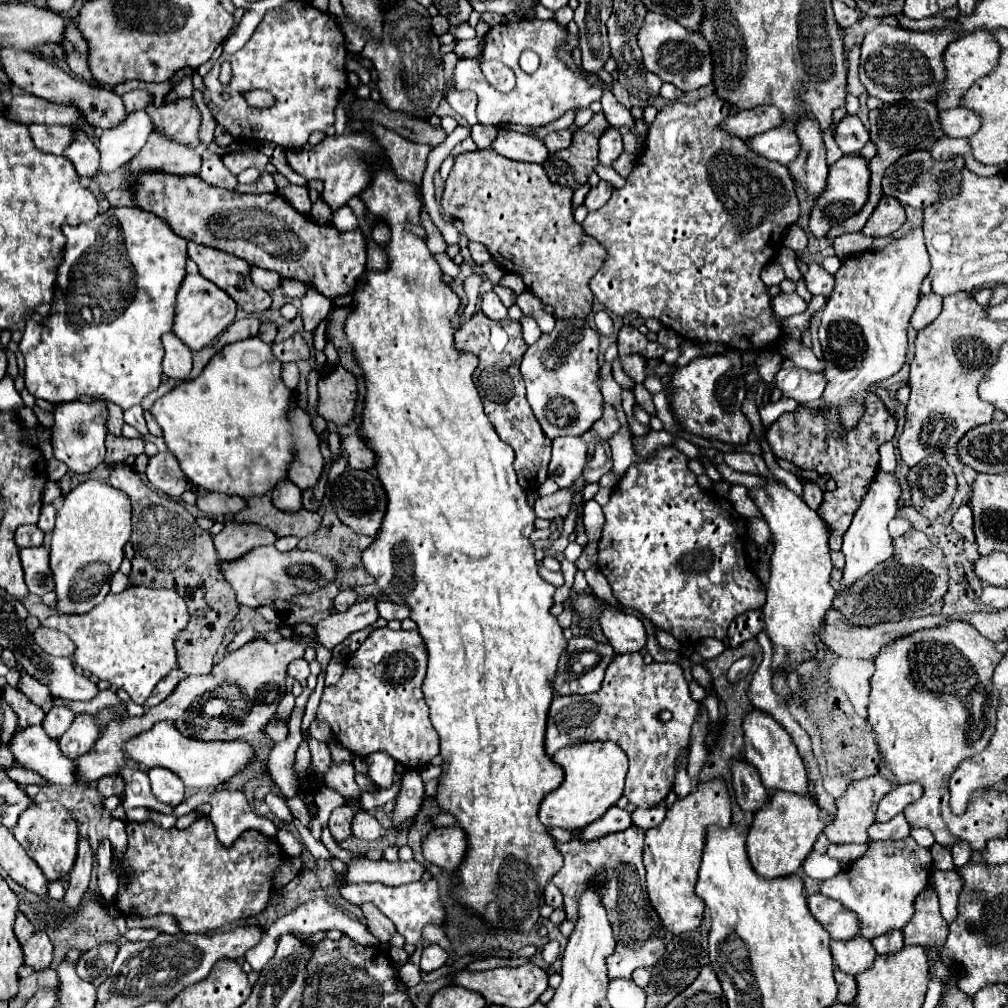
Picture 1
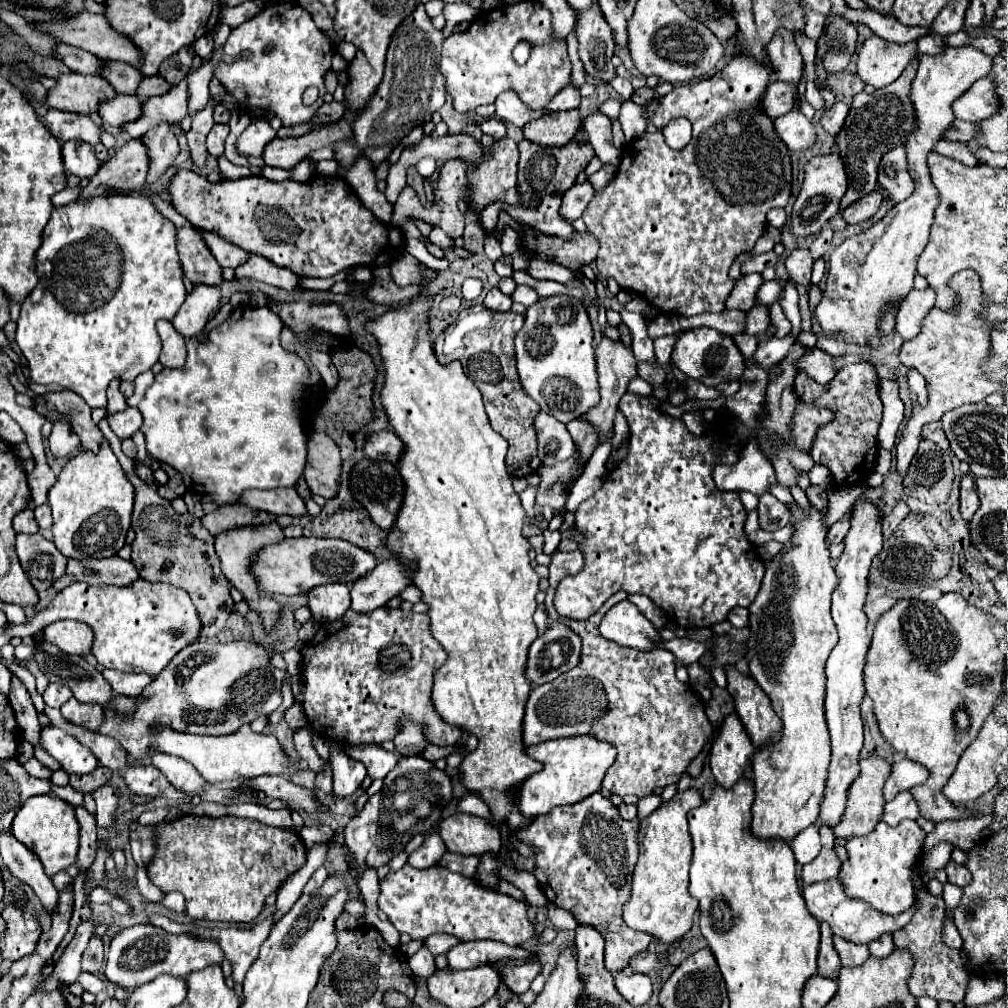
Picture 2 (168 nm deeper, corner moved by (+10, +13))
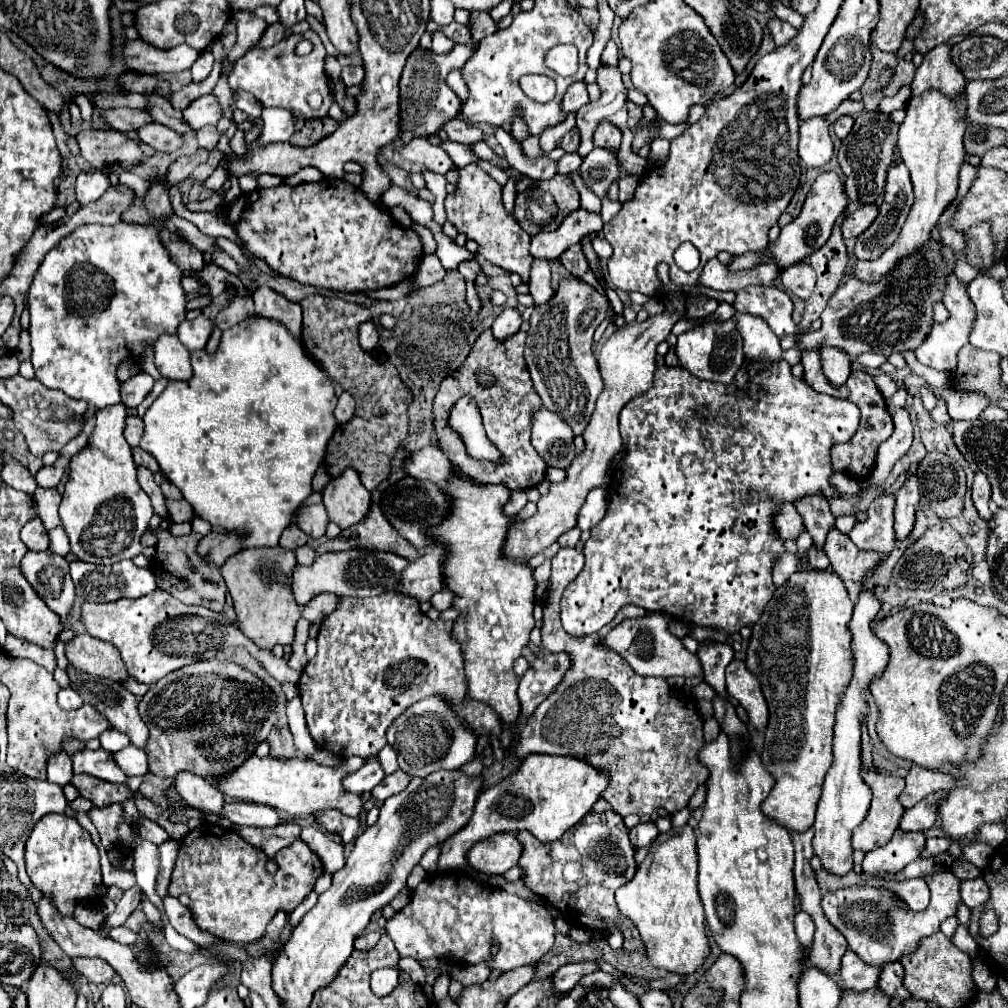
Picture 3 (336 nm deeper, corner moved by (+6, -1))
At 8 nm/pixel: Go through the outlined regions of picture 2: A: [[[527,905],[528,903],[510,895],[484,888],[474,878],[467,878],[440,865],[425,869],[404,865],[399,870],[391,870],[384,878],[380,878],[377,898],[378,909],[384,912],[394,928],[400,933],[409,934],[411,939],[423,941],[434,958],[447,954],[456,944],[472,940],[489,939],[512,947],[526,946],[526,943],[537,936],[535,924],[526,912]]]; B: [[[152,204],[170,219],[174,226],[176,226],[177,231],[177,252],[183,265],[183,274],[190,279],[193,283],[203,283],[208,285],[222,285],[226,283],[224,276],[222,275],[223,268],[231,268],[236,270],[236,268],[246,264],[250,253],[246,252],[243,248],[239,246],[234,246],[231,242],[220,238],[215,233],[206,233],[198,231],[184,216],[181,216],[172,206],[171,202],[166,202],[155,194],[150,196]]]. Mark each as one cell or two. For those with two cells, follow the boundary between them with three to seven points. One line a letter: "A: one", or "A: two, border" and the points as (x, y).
A: two, border (423, 941), (431, 933), (439, 931), (454, 935), (461, 941)
B: two, border (201, 232), (203, 241), (222, 268)

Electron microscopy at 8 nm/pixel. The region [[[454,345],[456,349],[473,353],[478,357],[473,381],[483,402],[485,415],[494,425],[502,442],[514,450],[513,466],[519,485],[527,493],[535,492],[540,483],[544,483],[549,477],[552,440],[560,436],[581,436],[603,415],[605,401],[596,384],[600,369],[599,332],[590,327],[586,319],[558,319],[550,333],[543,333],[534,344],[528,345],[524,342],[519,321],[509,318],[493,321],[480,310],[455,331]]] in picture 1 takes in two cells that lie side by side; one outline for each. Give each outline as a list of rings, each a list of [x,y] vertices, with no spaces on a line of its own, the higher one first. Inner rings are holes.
[[[480,310],[455,331],[454,345],[456,349],[478,357],[473,381],[483,402],[485,415],[494,425],[502,442],[514,450],[513,466],[519,485],[527,493],[535,492],[540,483],[549,477],[552,440],[544,433],[526,398],[525,383],[519,367],[529,345],[524,342],[521,323],[509,318],[493,321]]]
[[[569,317],[558,319],[550,333],[543,333],[524,352],[519,368],[525,383],[526,398],[538,423],[551,440],[560,438],[560,436],[581,436],[603,415],[605,401],[596,384],[600,369],[598,366],[599,348],[599,332],[590,327],[586,319]]]

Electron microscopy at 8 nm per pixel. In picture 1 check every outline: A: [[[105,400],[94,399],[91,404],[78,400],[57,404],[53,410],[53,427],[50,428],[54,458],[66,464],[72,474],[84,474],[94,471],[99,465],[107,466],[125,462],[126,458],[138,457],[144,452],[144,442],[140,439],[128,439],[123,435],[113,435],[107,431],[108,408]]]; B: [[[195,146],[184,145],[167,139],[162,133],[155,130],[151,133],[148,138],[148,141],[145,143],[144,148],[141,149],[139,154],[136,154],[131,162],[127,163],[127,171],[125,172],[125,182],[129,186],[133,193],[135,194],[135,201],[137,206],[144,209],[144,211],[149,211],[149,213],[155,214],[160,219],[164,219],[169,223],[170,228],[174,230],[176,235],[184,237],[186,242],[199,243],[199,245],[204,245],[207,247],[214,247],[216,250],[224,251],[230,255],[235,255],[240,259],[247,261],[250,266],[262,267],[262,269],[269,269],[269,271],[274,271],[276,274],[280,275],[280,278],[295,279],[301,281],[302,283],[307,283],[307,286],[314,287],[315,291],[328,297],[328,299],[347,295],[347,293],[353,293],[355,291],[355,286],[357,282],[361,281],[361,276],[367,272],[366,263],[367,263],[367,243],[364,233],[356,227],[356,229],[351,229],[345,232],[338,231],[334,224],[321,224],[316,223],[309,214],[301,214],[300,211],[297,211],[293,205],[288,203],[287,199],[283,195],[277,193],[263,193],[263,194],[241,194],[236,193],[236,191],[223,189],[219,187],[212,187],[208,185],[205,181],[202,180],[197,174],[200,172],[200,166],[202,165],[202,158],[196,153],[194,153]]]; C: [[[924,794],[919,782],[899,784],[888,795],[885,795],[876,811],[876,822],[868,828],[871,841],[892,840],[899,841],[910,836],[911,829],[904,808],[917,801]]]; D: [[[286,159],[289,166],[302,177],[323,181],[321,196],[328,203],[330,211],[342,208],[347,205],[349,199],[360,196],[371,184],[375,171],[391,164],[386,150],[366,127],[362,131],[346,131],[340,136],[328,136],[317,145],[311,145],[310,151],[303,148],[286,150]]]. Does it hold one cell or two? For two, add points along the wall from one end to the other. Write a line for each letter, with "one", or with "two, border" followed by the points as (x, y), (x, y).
A: two, border (109, 432), (104, 437), (104, 463)
B: two, border (196, 174), (176, 175), (159, 171), (146, 172), (140, 174), (133, 181), (132, 188)
C: two, border (903, 812), (898, 812), (891, 819), (876, 822)
D: one

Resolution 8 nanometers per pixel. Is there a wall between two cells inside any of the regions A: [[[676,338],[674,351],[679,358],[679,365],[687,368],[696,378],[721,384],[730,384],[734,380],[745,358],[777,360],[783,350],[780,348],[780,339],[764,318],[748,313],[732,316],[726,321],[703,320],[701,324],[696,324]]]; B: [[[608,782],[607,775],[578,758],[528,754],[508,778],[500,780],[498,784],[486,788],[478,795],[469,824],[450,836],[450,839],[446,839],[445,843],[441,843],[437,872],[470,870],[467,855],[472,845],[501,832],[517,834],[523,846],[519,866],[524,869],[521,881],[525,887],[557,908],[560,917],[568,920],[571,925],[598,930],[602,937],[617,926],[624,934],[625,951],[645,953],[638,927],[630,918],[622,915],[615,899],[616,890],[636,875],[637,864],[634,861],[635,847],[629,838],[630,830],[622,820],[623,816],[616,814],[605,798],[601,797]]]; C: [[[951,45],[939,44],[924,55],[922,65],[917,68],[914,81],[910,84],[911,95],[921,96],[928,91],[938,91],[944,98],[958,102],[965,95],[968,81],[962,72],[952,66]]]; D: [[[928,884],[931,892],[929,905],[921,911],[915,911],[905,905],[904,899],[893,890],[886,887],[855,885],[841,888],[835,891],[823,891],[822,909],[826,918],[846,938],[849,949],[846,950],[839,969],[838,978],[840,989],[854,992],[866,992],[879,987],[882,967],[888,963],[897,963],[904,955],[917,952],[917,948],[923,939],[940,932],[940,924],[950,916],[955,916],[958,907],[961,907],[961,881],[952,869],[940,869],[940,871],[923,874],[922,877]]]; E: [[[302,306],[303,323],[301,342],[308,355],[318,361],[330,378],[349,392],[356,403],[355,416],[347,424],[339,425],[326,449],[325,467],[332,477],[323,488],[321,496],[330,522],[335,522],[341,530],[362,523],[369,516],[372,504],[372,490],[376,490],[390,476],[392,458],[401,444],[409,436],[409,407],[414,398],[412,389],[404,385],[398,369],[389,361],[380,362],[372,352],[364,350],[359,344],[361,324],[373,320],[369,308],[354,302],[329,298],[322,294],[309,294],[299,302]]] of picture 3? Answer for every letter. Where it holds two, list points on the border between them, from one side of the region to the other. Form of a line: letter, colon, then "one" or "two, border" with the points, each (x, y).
A: two, border (737, 315), (736, 326), (742, 338), (742, 351), (745, 357)
B: two, border (600, 796), (581, 820), (560, 839), (542, 842), (526, 829), (516, 833)
C: one
D: two, border (849, 949), (864, 962), (881, 967)
E: two, border (332, 479), (340, 476), (349, 467), (358, 474), (361, 483), (370, 491)

